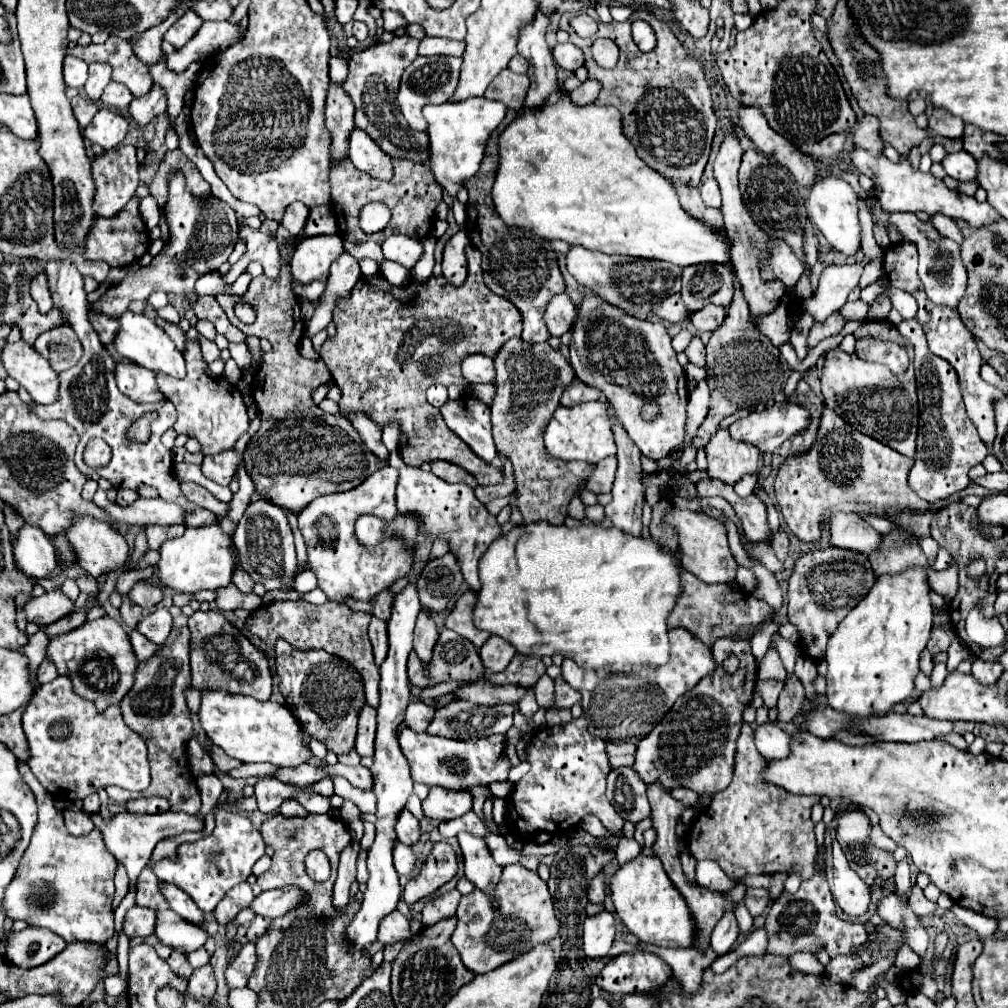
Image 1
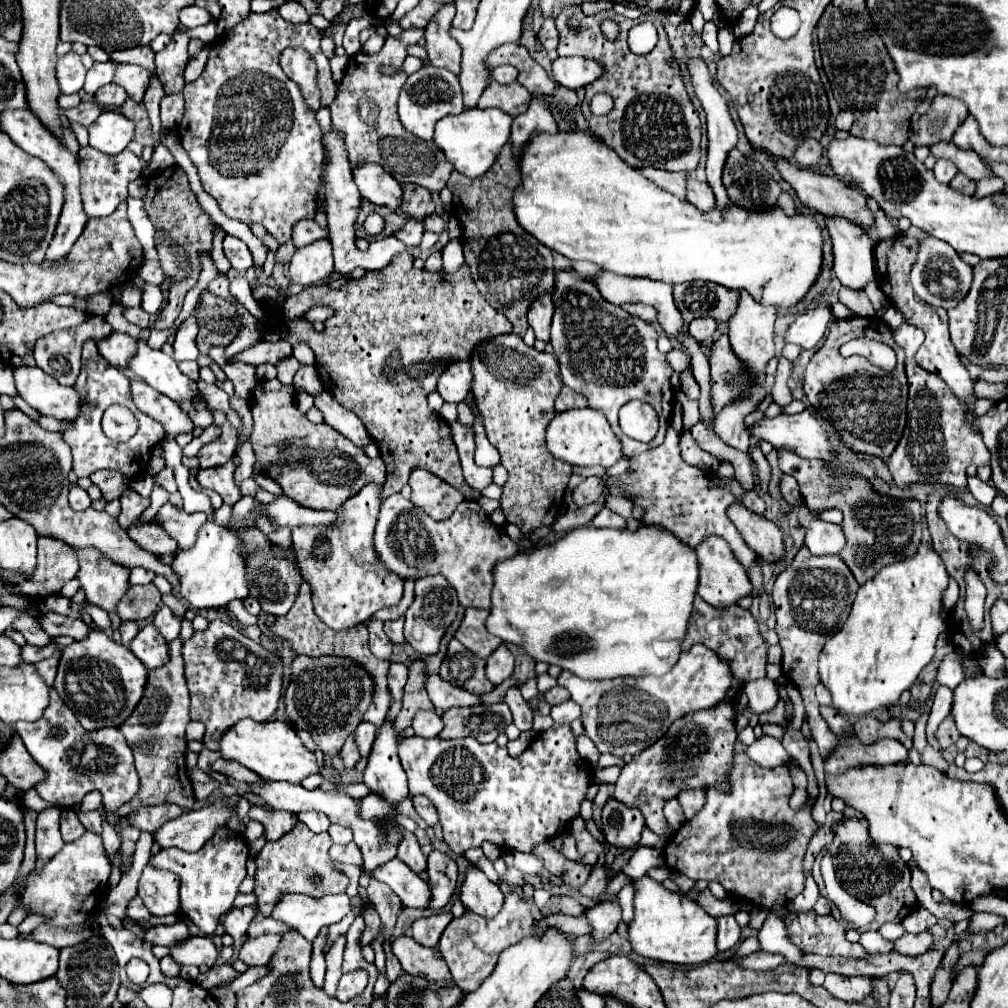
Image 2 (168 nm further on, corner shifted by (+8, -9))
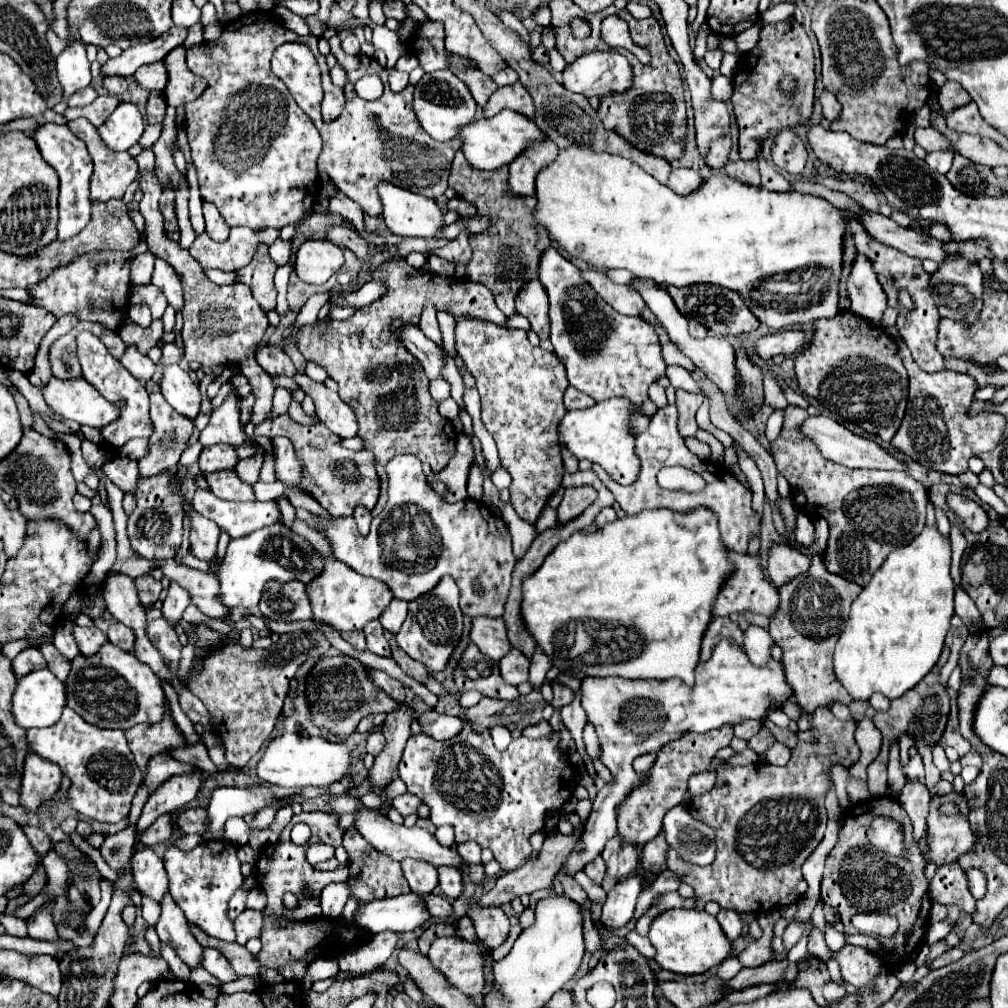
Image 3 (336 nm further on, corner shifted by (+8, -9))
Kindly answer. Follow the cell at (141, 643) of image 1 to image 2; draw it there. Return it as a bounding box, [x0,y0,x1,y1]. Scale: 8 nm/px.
[129,623,167,669]

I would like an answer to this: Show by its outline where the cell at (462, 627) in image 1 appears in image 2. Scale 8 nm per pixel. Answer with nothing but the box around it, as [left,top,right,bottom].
[455,609,501,659]

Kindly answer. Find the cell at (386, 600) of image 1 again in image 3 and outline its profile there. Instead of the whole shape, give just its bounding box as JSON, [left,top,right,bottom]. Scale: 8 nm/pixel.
[385,631,429,683]

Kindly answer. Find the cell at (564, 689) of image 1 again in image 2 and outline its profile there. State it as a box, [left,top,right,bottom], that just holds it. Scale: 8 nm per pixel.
[545,687,571,705]

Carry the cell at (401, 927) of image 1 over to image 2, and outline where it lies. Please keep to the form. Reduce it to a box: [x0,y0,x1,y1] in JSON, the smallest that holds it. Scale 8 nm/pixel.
[391,935,451,985]

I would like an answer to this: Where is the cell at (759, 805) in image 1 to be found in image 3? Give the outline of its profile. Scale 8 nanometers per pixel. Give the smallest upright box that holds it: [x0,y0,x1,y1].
[667,707,859,913]

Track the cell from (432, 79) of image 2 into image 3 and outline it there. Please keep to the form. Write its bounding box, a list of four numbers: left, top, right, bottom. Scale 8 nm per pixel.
[413,69,477,141]

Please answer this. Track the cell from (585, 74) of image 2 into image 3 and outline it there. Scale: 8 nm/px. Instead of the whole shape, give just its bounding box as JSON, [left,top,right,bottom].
[563,51,633,97]

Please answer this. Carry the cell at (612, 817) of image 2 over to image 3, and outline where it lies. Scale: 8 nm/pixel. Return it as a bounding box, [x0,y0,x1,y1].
[601,835,639,893]

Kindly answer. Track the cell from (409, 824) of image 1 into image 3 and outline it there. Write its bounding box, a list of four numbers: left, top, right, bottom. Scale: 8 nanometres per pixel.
[401,859,437,895]

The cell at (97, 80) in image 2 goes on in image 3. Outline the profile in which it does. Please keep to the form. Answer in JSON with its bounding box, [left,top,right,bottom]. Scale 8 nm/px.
[103,25,187,77]

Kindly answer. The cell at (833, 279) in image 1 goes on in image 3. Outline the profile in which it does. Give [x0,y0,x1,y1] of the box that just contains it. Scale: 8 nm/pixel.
[755,331,807,361]

